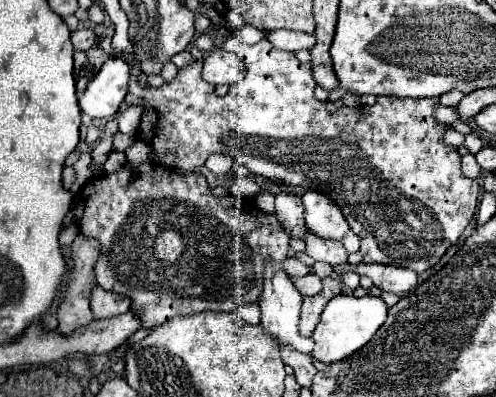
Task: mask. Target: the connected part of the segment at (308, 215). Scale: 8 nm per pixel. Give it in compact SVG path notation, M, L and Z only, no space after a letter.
M308 188L302 200L304 200L304 210L306 210L304 218L306 218L308 230L320 238L342 240L342 236L348 230L342 210L326 194L318 190Z

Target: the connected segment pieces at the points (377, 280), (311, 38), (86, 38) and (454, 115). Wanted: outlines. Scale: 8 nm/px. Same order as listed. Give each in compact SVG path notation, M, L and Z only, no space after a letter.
M358 264L352 270L368 276L374 282L374 286L378 286L382 292L392 292L398 296L408 294L418 284L418 276L410 268L382 266L382 264Z
M278 30L278 32L270 32L266 36L278 50L312 50L316 44L316 36L312 33L304 33L290 30Z
M78 28L72 32L72 44L74 50L90 50L96 44L96 34L90 28Z
M438 104L438 108L434 108L434 118L442 124L454 124L458 120L458 112L454 108L446 108Z

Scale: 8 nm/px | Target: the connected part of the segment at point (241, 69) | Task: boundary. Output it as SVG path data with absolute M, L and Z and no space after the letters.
M212 50L204 56L204 68L202 68L202 80L218 86L226 84L232 86L238 80L246 76L246 66L242 64L242 58L228 52L228 50Z

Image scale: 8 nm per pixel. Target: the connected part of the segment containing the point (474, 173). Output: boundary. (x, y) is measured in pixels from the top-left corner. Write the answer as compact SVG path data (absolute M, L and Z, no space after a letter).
M466 154L462 156L462 174L468 176L468 178L478 178L480 176L480 166L476 162L476 158L472 154Z

